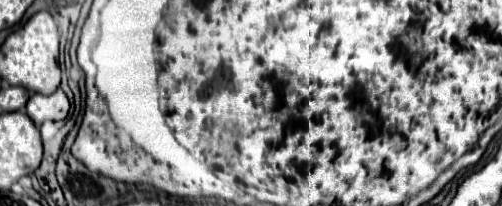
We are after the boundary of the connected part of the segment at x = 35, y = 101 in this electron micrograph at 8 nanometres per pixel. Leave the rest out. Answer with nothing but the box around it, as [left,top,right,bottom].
[27,88,69,126]

